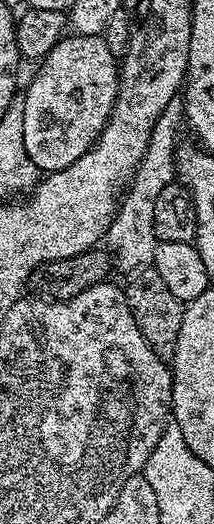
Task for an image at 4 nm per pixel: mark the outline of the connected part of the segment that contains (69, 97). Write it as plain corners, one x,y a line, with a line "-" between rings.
71,34
70,36
60,38
59,43
41,59
38,66
39,71
36,72
35,79
28,84
27,91
22,95
25,100
25,132
23,135
25,136
25,152
29,152
29,160
33,160
33,164
37,164
40,172
50,172
52,170
60,170
61,168
69,168
69,164
73,164
73,160
81,160
81,156
85,156
85,152
89,152
89,148
99,139
99,134
109,120
115,97
119,91
120,63
117,61
116,54
109,52
109,44
102,36
98,34
93,36

